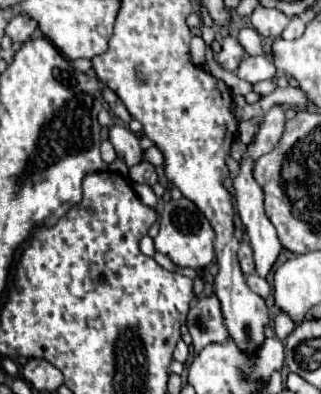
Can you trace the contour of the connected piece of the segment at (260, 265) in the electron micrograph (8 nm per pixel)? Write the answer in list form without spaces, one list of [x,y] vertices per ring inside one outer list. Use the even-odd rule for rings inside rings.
[[[242,160],[240,164],[240,172],[238,176],[234,178],[234,200],[236,200],[236,212],[238,212],[238,218],[248,234],[248,240],[250,240],[250,246],[252,246],[252,252],[254,252],[254,262],[256,262],[256,274],[260,278],[266,278],[268,272],[272,270],[280,250],[282,250],[282,244],[278,240],[278,234],[276,234],[276,228],[272,226],[272,222],[268,220],[268,216],[264,214],[264,206],[262,206],[262,188],[256,184],[256,180],[252,178],[252,160]]]

